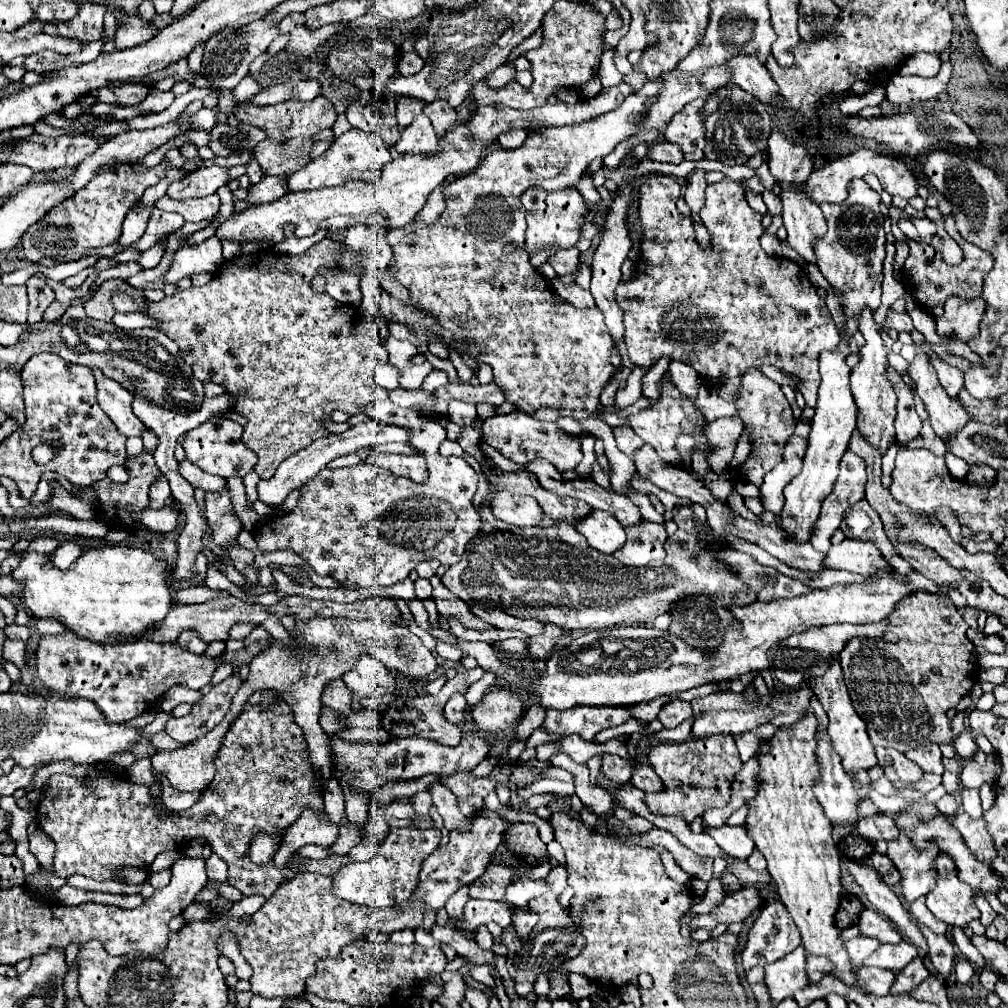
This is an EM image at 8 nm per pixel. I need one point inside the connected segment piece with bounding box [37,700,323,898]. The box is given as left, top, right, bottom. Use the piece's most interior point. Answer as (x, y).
(264, 781)

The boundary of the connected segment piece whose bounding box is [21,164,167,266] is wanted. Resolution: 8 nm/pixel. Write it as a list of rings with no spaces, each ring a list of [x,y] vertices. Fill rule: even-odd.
[[[121,164],[115,172],[99,174],[83,192],[77,192],[73,198],[63,200],[51,212],[43,216],[43,220],[35,222],[23,234],[23,252],[33,264],[55,266],[59,262],[71,262],[81,258],[83,250],[107,246],[119,240],[121,224],[131,210],[133,202],[143,196],[143,190],[157,184],[165,178],[165,164],[159,166],[139,166],[139,164]]]

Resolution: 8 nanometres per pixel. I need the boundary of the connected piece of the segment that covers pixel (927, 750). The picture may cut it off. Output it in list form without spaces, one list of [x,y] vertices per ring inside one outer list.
[[[929,744],[921,750],[911,750],[907,752],[907,758],[911,762],[915,762],[923,772],[931,772],[931,774],[943,774],[943,764],[941,764],[941,750],[937,744]]]

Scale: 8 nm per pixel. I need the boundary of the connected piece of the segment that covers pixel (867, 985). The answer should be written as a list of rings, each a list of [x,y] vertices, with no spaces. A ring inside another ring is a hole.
[[[863,966],[857,970],[857,984],[863,994],[887,996],[893,980],[895,980],[895,974],[883,970],[883,968],[865,968]]]

